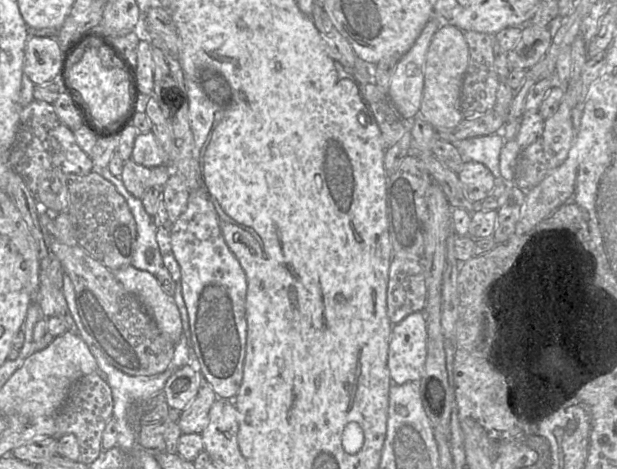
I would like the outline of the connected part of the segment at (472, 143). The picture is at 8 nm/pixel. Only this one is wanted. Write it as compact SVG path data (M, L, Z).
M502 133L467 138L456 141L457 150L467 161L474 161L486 166L495 179L501 178L499 156L506 139Z

